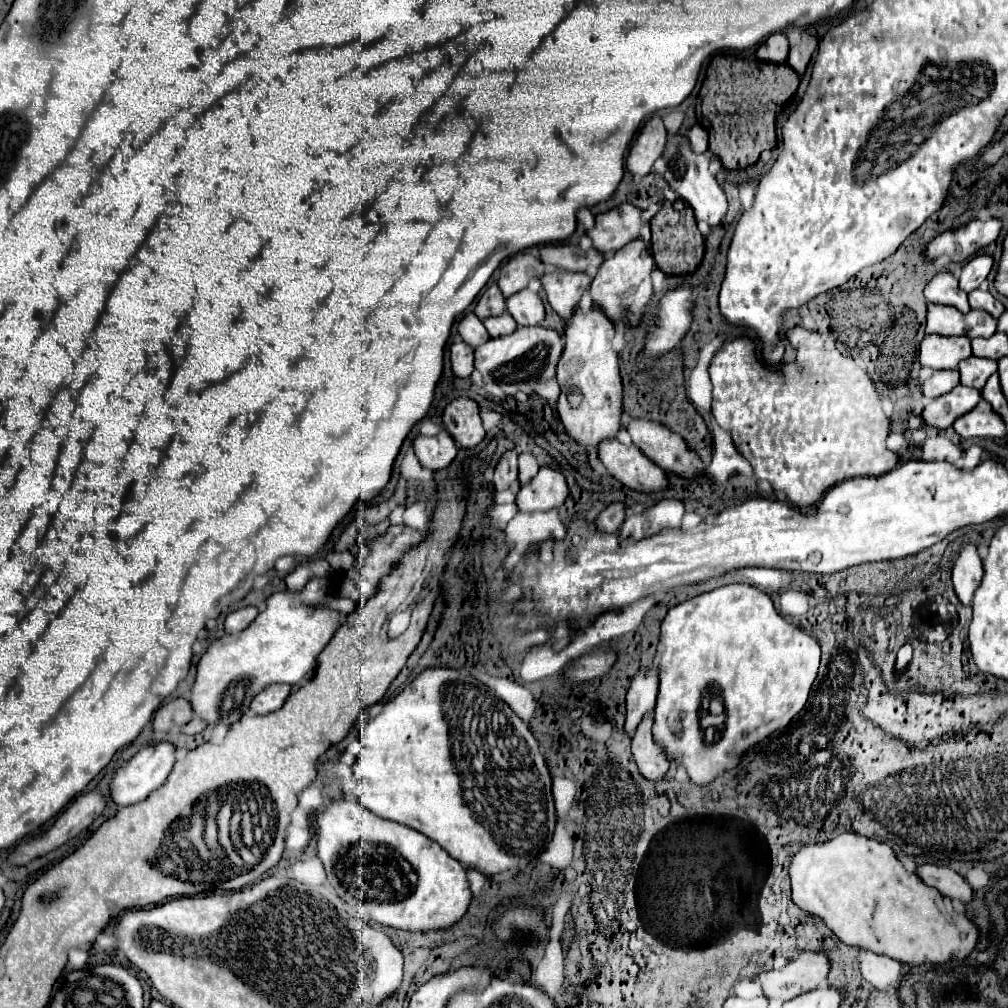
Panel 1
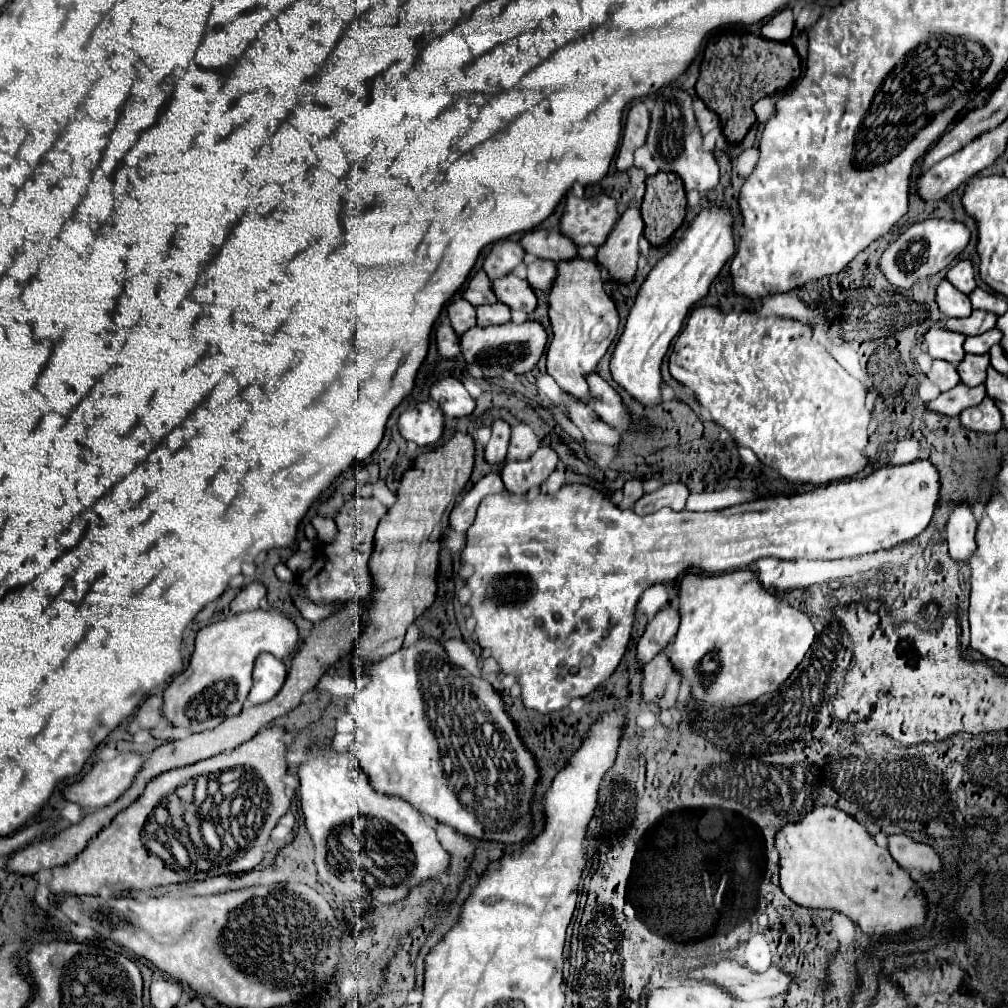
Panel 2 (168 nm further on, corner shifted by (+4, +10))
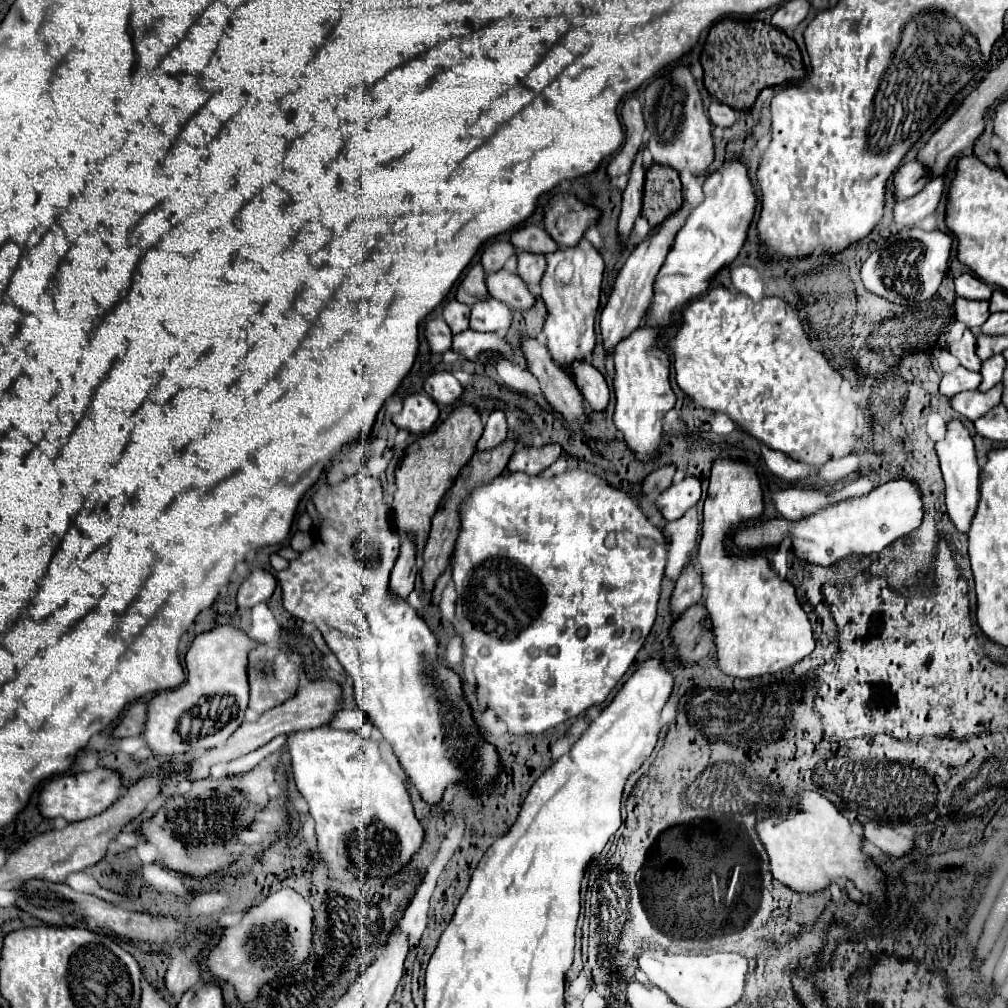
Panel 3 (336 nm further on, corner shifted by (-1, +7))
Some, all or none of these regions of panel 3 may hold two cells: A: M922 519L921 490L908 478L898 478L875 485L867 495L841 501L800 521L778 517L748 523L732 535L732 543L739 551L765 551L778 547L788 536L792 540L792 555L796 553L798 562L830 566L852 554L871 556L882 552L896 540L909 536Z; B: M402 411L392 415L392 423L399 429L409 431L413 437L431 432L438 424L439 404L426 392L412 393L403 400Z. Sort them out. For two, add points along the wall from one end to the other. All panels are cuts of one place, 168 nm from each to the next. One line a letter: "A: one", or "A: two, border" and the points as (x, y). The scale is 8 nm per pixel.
A: one
B: one

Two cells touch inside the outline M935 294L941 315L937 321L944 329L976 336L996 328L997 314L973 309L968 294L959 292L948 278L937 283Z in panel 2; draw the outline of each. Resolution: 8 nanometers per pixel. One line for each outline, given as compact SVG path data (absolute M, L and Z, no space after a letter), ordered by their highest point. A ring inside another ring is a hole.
M946 277L937 283L935 294L935 301L941 316L965 318L969 317L973 311L968 294L959 292Z
M973 309L969 317L949 318L942 315L937 321L941 322L946 330L959 332L965 336L976 336L996 328L997 319L997 314Z

